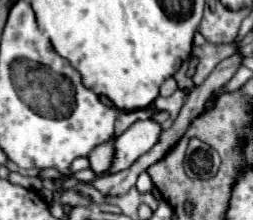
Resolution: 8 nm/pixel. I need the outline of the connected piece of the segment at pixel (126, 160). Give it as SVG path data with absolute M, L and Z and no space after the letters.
M153 119L133 123L123 135L115 139L113 161L109 171L103 175L113 175L123 169L129 169L143 153L147 153L157 143L159 133L161 133L161 125L155 123Z

